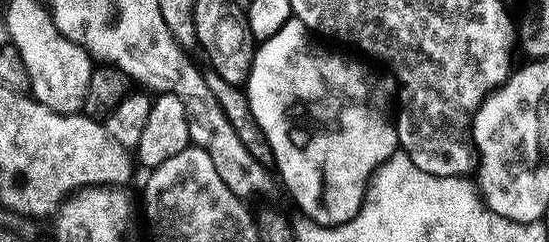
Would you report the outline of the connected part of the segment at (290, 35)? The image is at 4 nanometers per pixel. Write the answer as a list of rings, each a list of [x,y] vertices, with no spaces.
[[[292,16],[279,31],[262,40],[256,46],[243,92],[253,122],[265,137],[267,151],[273,157],[275,173],[277,169],[286,191],[305,212],[304,216],[319,225],[346,225],[361,210],[365,188],[375,170],[398,152],[397,126],[369,102],[369,81],[364,67],[345,57],[313,53],[309,37],[310,30]]]

